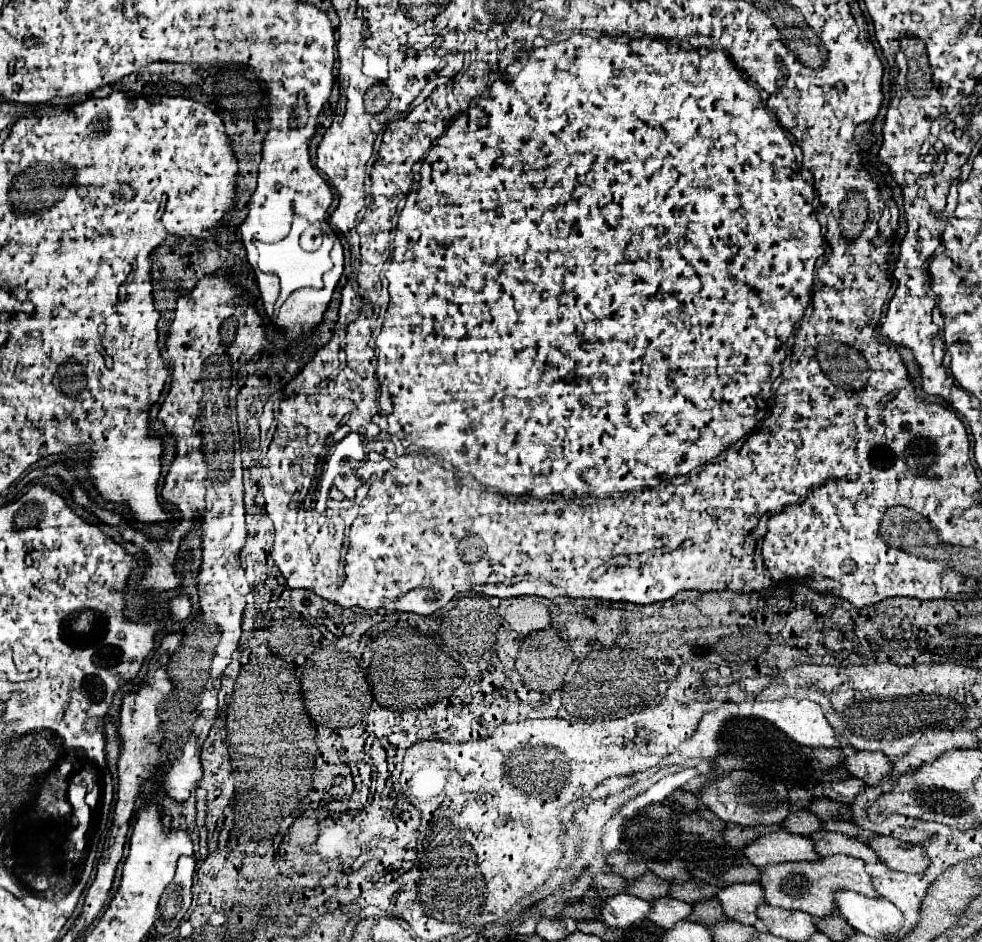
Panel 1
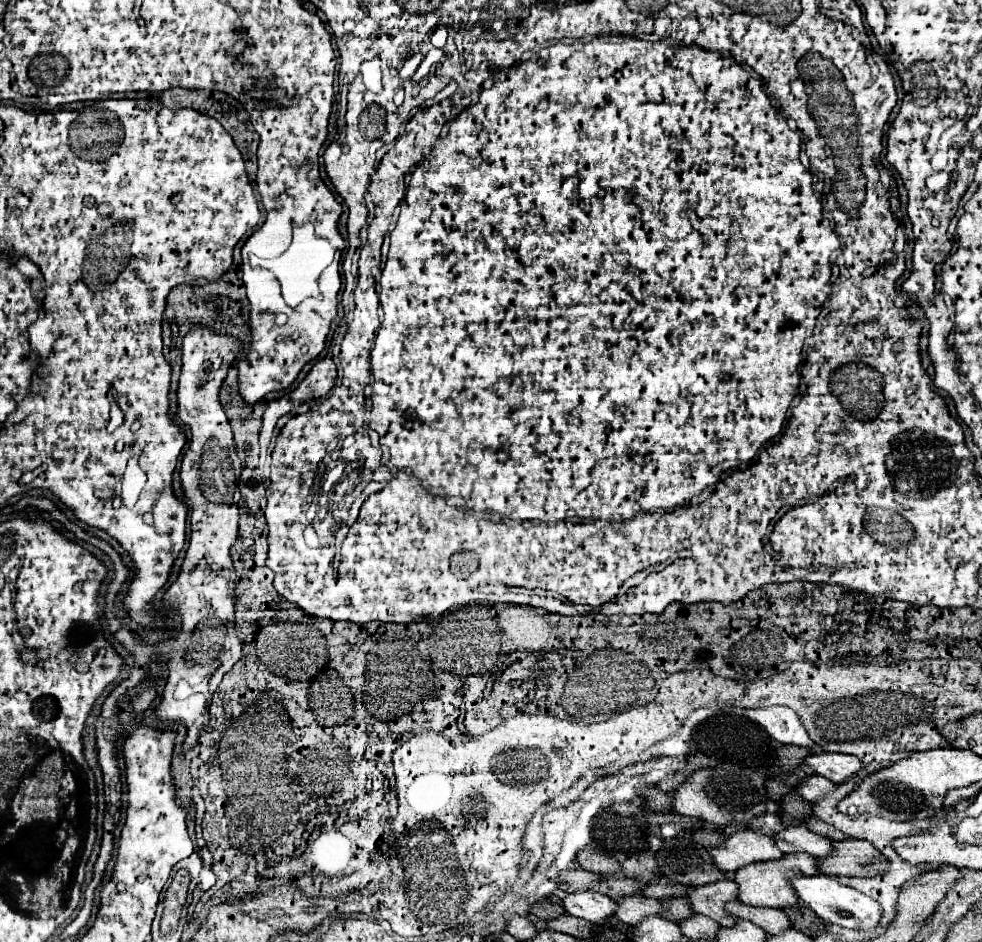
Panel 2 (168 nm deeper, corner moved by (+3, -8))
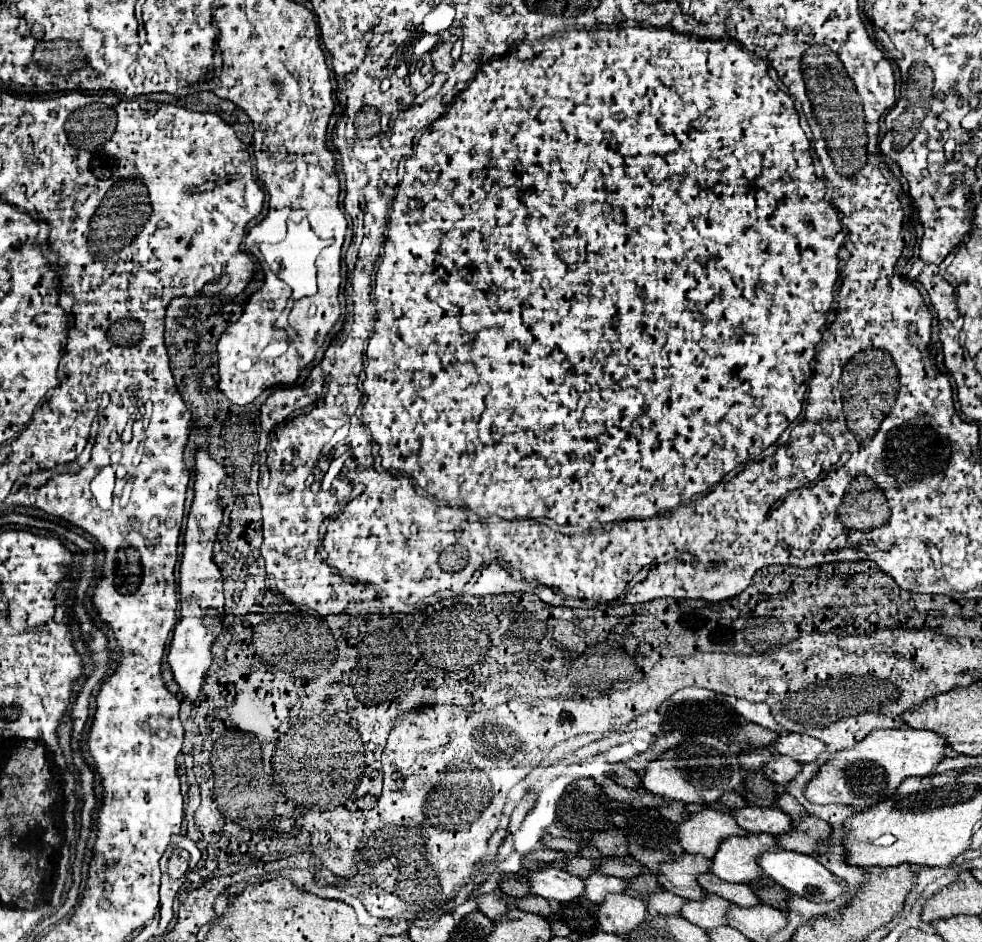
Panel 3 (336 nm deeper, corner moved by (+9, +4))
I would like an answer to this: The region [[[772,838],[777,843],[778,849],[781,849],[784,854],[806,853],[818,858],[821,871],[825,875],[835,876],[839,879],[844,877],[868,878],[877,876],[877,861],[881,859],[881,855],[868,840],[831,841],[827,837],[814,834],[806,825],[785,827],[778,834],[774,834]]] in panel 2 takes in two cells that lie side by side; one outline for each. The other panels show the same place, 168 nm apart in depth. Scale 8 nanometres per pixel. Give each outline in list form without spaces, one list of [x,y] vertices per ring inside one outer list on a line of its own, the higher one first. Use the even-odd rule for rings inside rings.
[[[806,825],[785,827],[772,838],[784,854],[806,853],[821,859],[828,858],[834,850],[834,841],[814,834]]]
[[[863,839],[834,841],[833,854],[818,859],[825,875],[844,877],[876,877],[880,852],[871,842]]]

